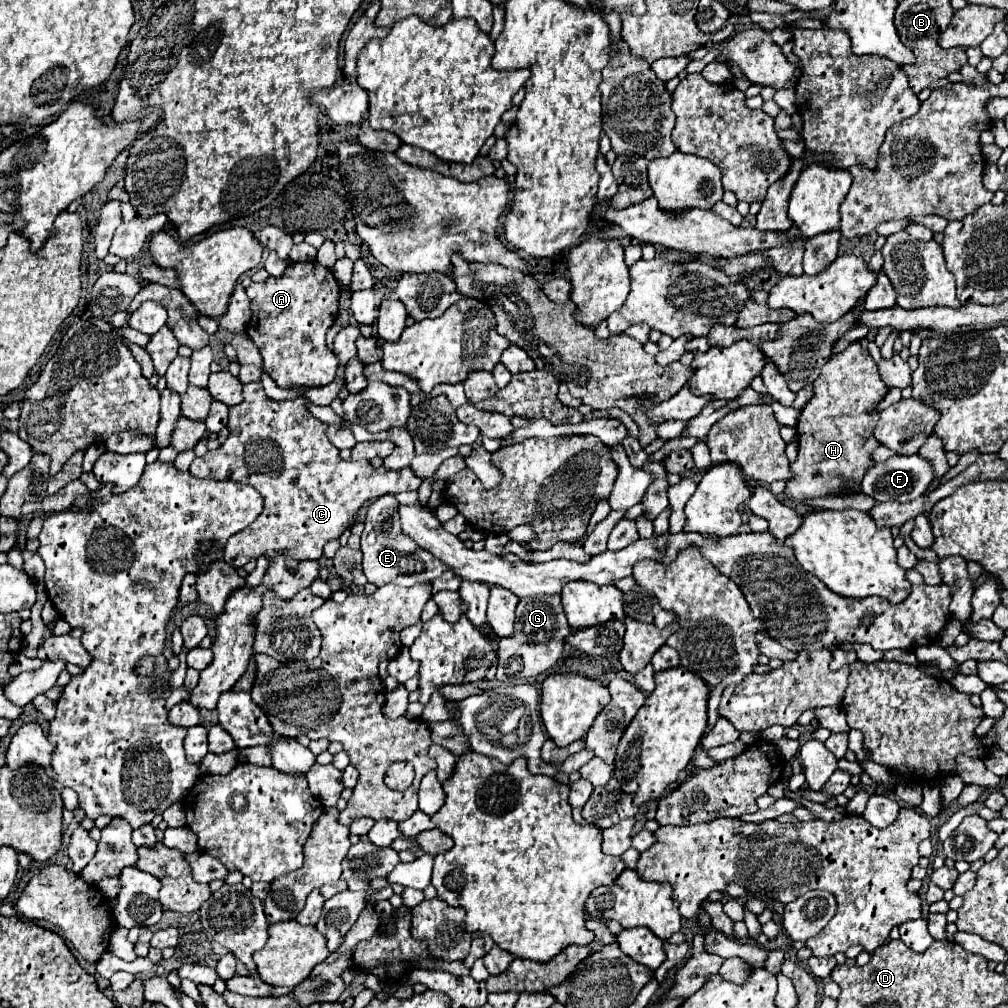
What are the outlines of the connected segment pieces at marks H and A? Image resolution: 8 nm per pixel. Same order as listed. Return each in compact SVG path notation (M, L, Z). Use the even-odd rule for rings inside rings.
M859 340L835 354L821 368L819 378L813 382L813 398L805 404L797 422L799 456L791 462L791 478L785 486L785 496L791 502L837 496L843 488L851 488L845 482L861 484L863 476L875 466L871 454L881 446L873 430L879 420L877 406L887 392L875 360Z
M317 260L291 262L283 276L269 276L265 282L247 288L251 300L247 334L263 356L265 372L279 388L325 386L333 382L339 362L327 348L325 334L335 324L339 294L339 280Z

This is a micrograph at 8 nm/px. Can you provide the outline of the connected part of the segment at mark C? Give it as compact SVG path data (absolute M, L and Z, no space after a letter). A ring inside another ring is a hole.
M261 382L243 386L243 402L229 408L227 426L227 440L217 450L195 458L189 472L197 478L251 484L265 500L261 516L227 540L223 558L235 568L261 554L273 558L275 552L289 552L295 560L319 560L323 546L347 530L349 520L359 514L365 502L383 494L417 490L419 486L409 488L409 482L415 484L415 480L421 484L411 468L375 470L367 460L345 462L327 440L327 424L311 416L305 396L271 400L265 396Z

